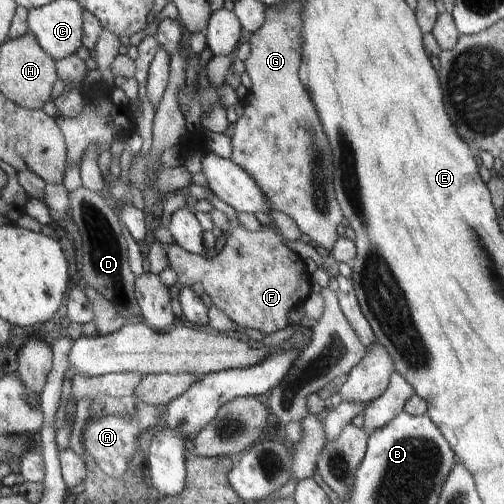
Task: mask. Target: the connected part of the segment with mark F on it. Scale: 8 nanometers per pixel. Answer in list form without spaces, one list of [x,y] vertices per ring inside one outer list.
[[[277,210],[267,214],[269,224],[260,225],[254,232],[240,226],[234,228],[220,254],[197,255],[178,242],[165,245],[170,266],[183,286],[200,283],[213,304],[232,322],[265,335],[286,328],[290,310],[304,304],[311,294],[312,270],[312,266],[288,246],[288,242],[300,240],[298,225]]]

